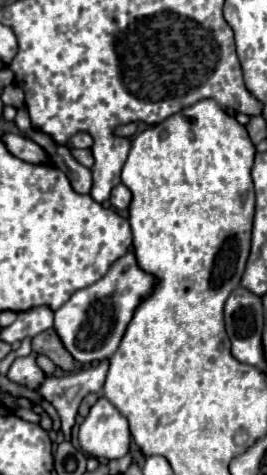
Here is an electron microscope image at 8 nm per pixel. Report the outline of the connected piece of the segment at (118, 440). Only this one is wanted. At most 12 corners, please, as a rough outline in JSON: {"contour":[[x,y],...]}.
{"contour":[[99,398],[79,426],[93,458],[123,458],[127,418]]}

